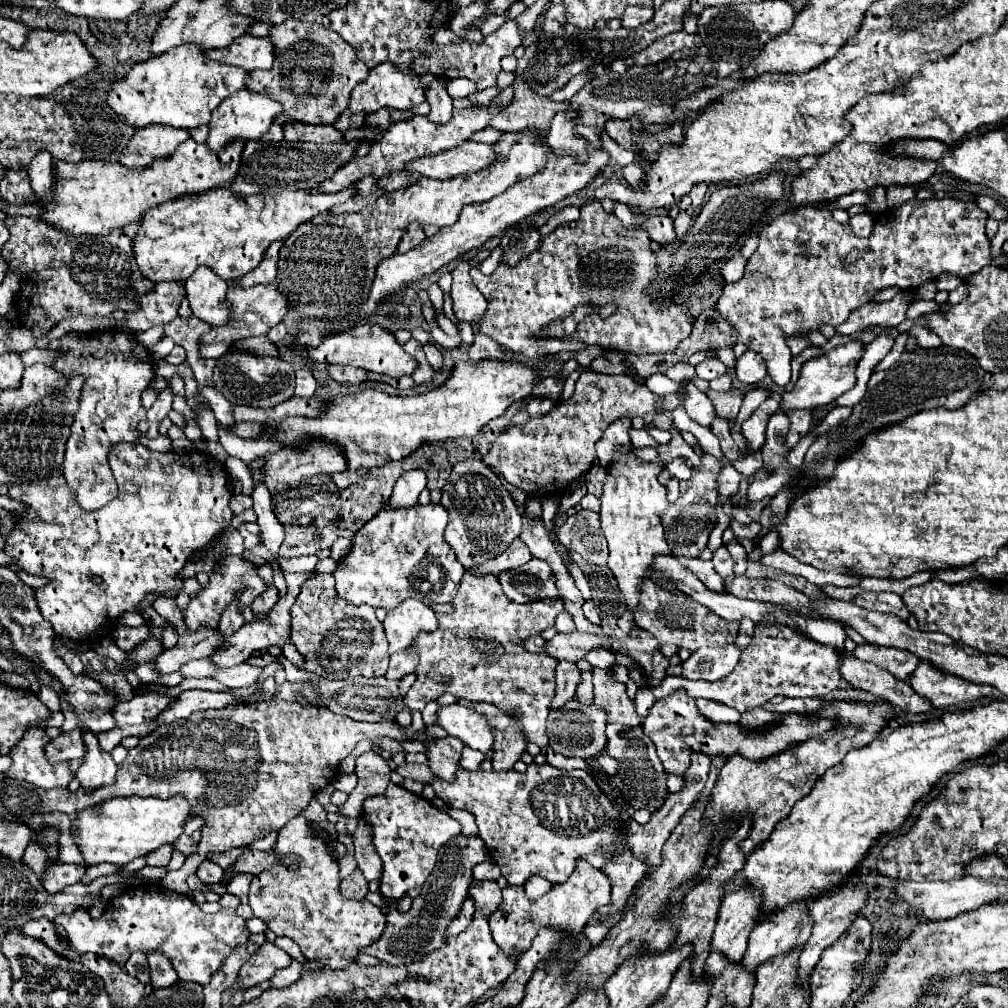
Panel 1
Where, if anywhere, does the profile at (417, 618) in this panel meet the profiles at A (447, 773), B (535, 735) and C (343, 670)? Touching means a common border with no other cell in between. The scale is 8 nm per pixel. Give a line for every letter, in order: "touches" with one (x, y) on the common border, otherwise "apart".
A: apart
B: touches (418, 634)
C: touches (386, 637)

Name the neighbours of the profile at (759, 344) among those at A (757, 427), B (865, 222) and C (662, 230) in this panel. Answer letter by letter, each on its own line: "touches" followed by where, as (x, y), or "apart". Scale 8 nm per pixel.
A: apart
B: touches (860, 236)
C: apart

